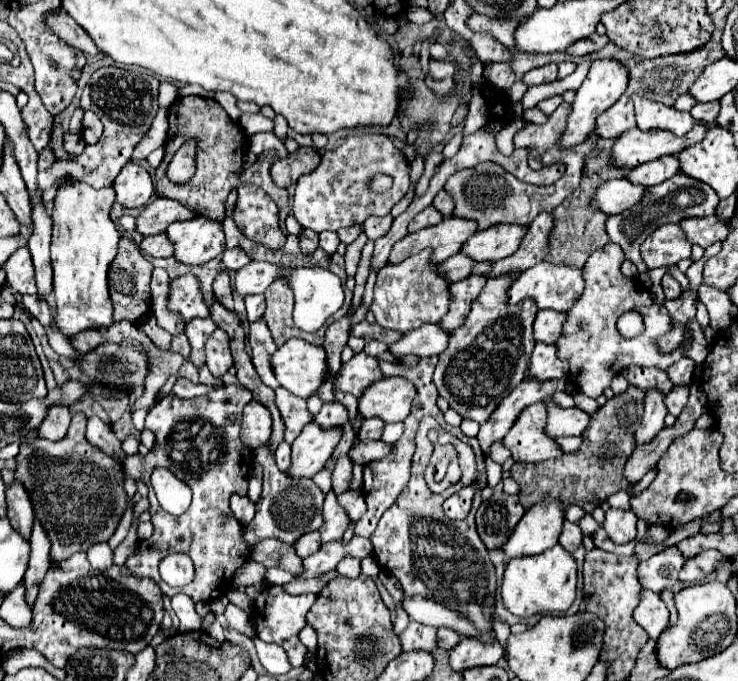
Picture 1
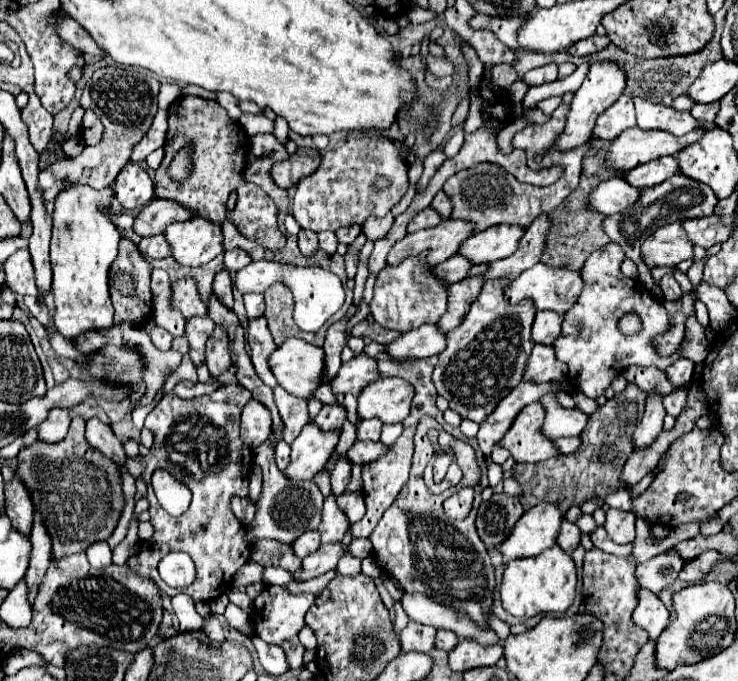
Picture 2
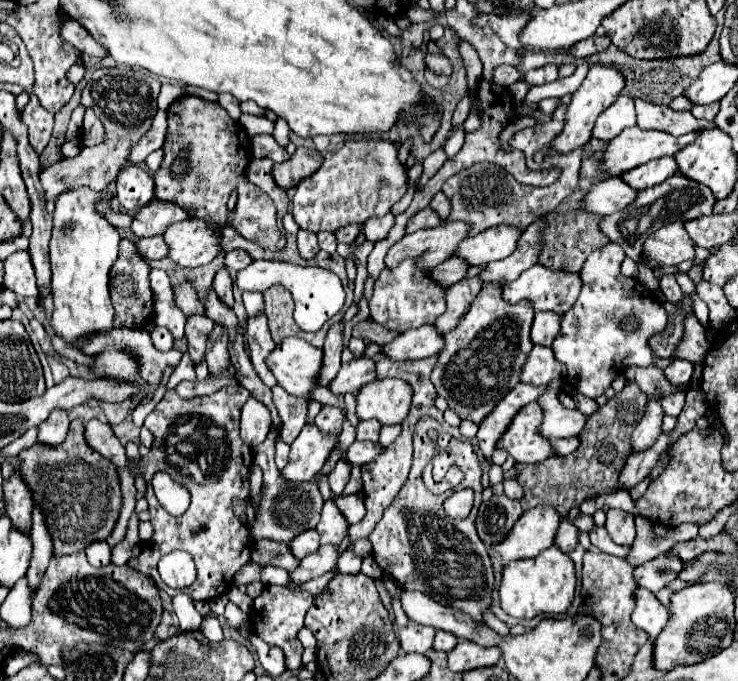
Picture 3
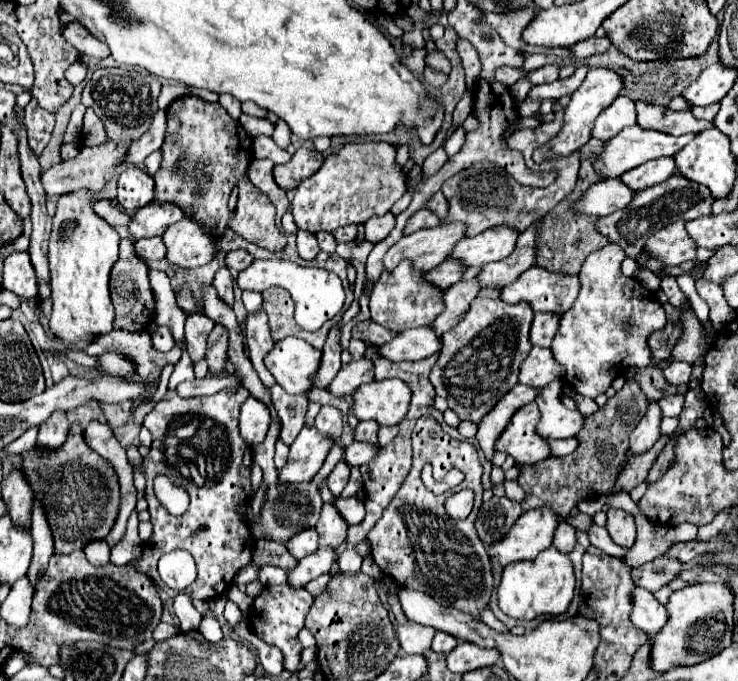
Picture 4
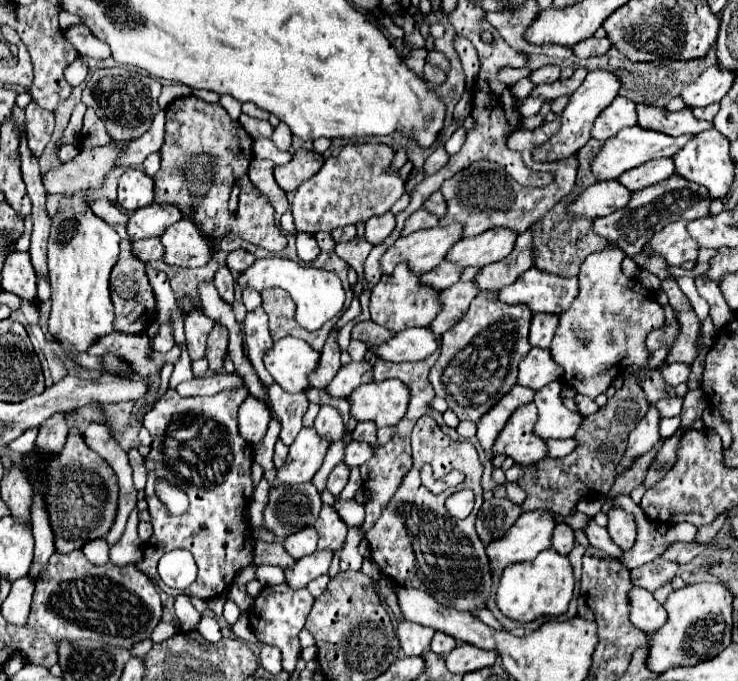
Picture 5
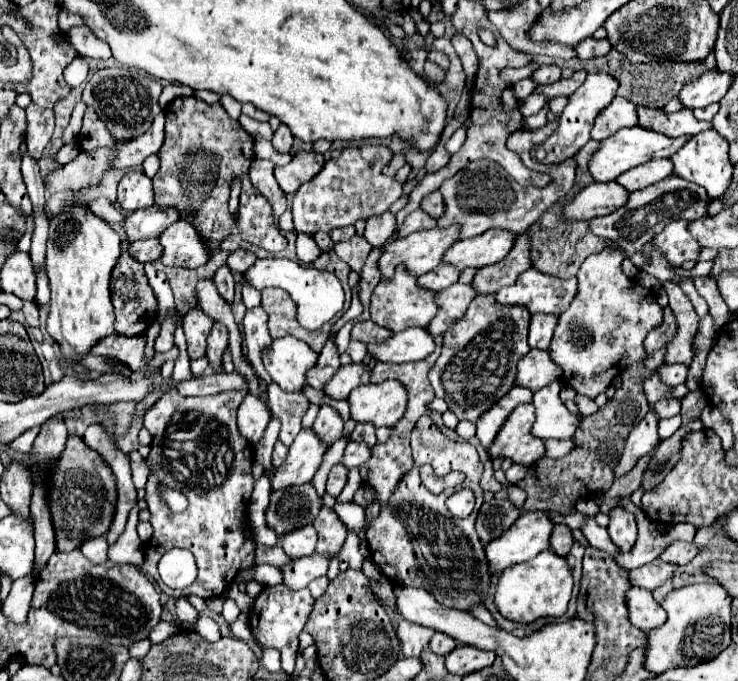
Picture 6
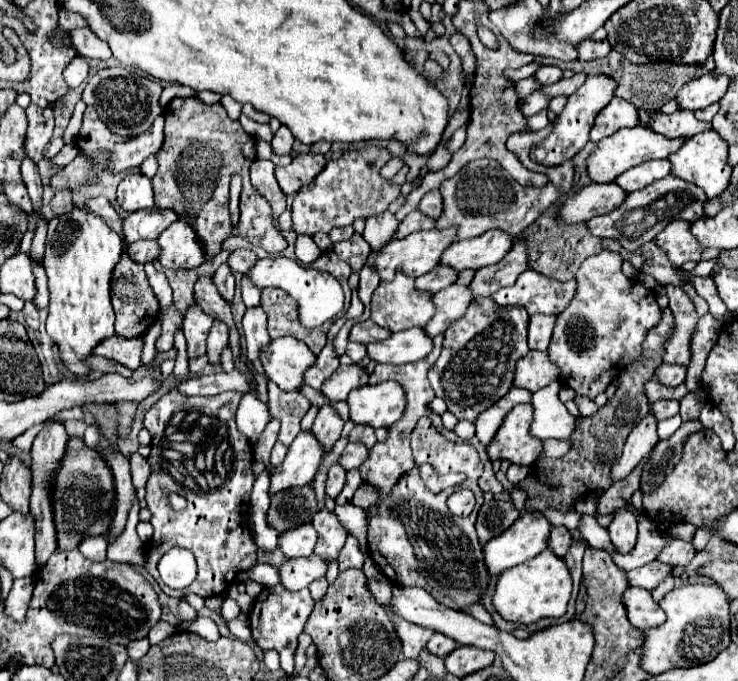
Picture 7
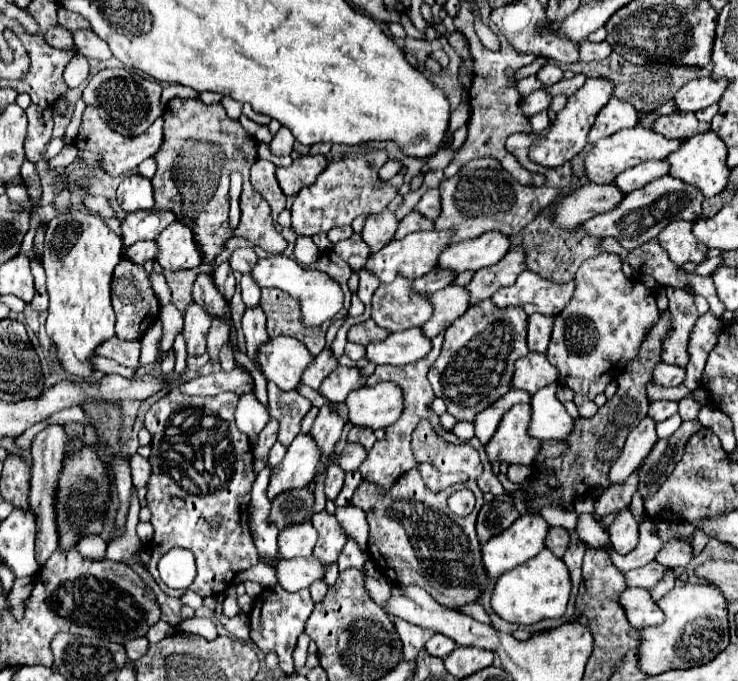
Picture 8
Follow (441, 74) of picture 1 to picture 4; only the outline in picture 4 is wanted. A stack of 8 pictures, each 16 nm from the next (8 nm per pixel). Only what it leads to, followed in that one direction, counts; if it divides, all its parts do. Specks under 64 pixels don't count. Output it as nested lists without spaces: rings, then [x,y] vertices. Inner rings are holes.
[[[428,52],[426,62],[428,62],[432,68],[442,70],[444,74],[448,74],[448,72],[450,72],[450,60],[448,60],[442,52]]]

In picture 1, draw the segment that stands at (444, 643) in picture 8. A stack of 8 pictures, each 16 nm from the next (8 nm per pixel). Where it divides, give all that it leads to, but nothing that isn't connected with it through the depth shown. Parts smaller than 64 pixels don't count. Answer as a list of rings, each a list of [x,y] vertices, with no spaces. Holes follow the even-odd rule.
[[[440,628],[440,630],[438,630],[438,648],[452,650],[458,642],[460,642],[460,636],[458,636],[456,632],[446,630],[446,628]]]

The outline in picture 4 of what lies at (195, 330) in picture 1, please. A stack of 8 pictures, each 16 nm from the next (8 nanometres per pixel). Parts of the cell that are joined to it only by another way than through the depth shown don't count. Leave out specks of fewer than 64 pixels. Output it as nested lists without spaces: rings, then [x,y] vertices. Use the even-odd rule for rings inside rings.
[[[196,314],[186,316],[186,326],[184,326],[186,344],[188,344],[188,354],[194,362],[204,358],[206,338],[208,338],[208,332],[212,332],[212,328],[214,328],[214,320],[208,320],[206,316],[200,316],[200,314],[198,316]]]

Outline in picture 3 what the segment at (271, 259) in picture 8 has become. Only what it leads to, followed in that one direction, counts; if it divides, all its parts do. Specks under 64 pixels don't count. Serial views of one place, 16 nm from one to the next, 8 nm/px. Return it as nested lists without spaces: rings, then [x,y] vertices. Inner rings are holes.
[[[254,260],[248,268],[240,270],[236,276],[236,284],[242,292],[264,292],[266,288],[280,284],[286,290],[290,290],[294,298],[295,308],[293,317],[302,328],[316,332],[322,328],[326,320],[330,320],[340,308],[344,306],[344,288],[340,278],[330,272],[330,270],[320,270],[320,268],[304,268],[292,262],[282,262],[282,260]]]

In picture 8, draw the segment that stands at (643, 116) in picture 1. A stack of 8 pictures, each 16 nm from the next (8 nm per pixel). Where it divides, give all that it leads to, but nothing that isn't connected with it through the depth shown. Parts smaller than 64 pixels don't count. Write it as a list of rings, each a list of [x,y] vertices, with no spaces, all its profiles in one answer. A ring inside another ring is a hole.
[[[684,114],[684,116],[662,116],[654,124],[654,132],[672,138],[672,140],[686,140],[694,134],[708,132],[710,124],[696,120],[694,114]]]

